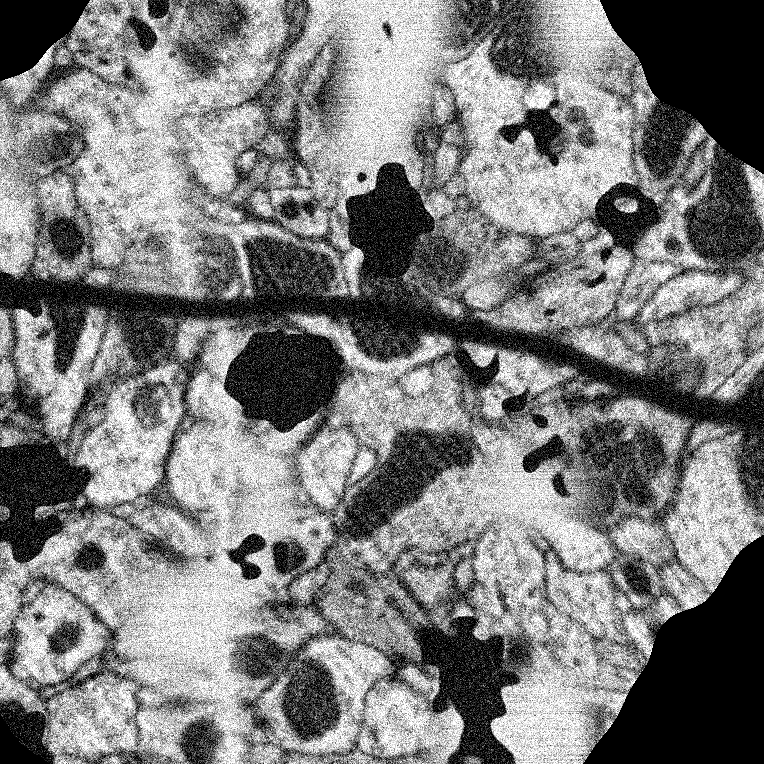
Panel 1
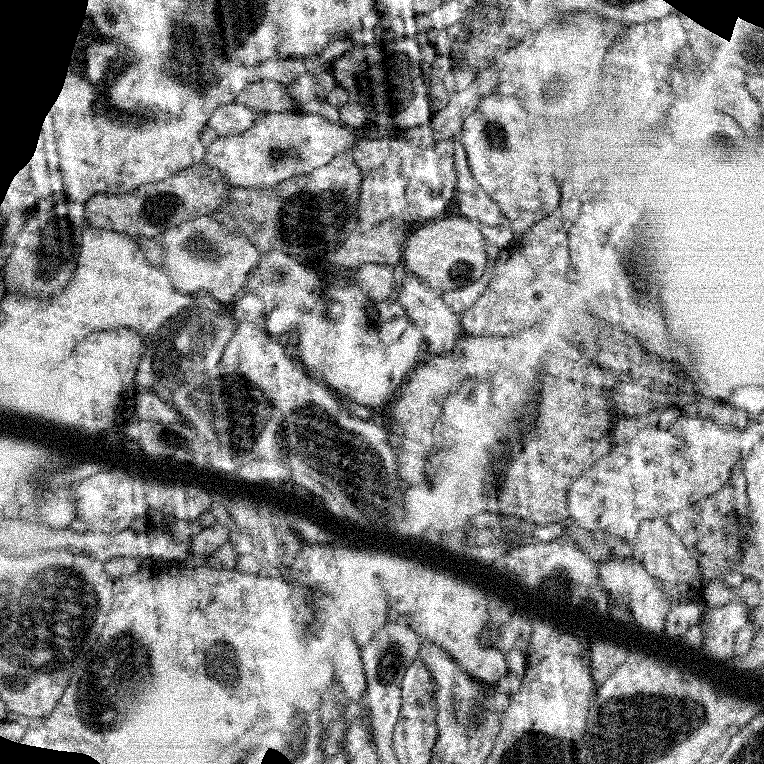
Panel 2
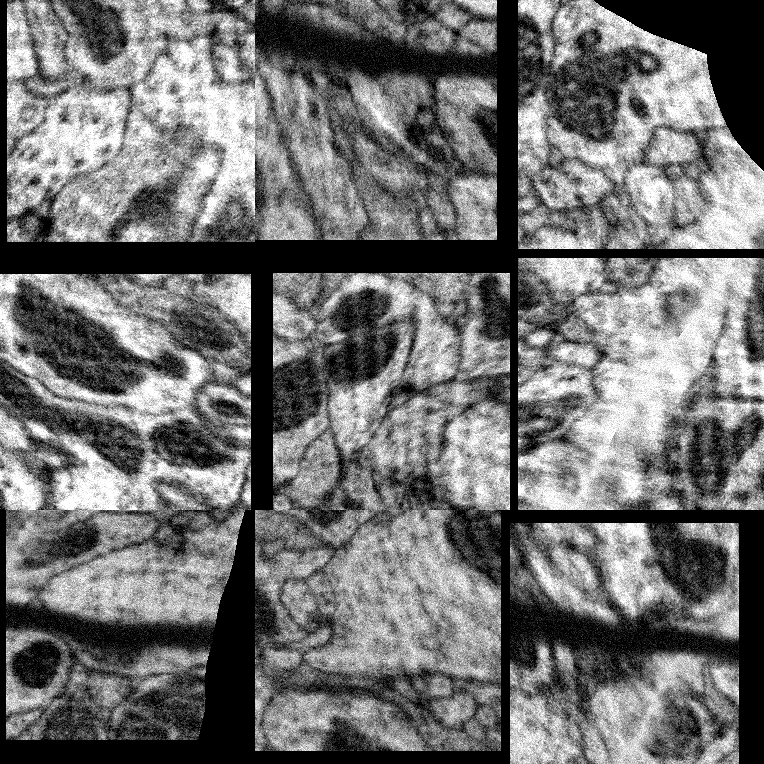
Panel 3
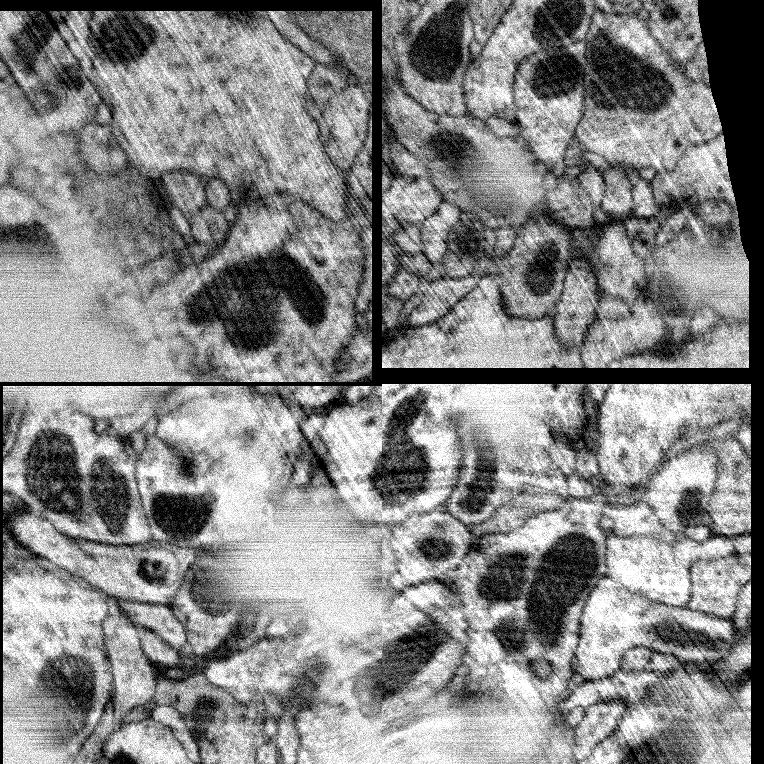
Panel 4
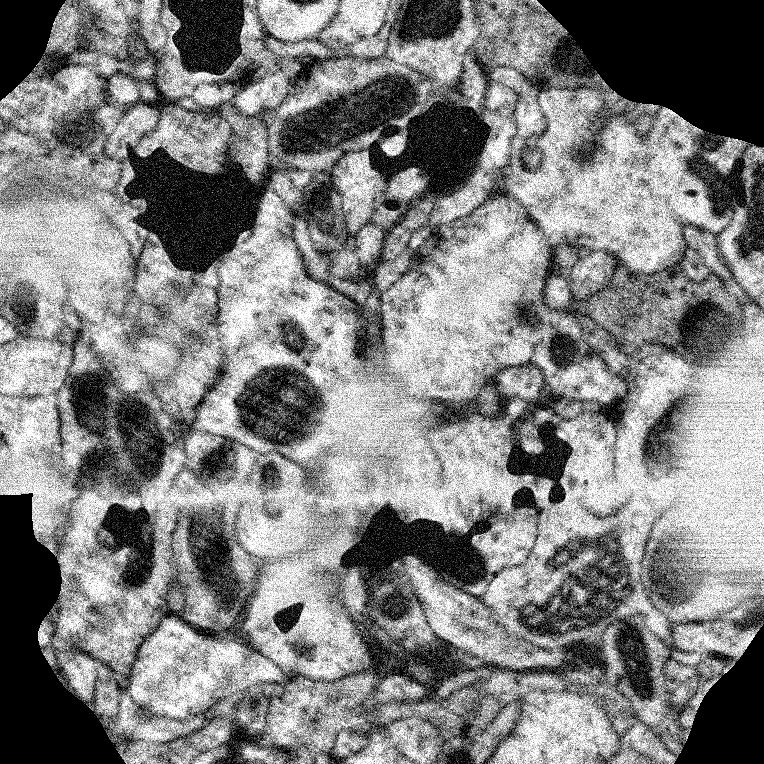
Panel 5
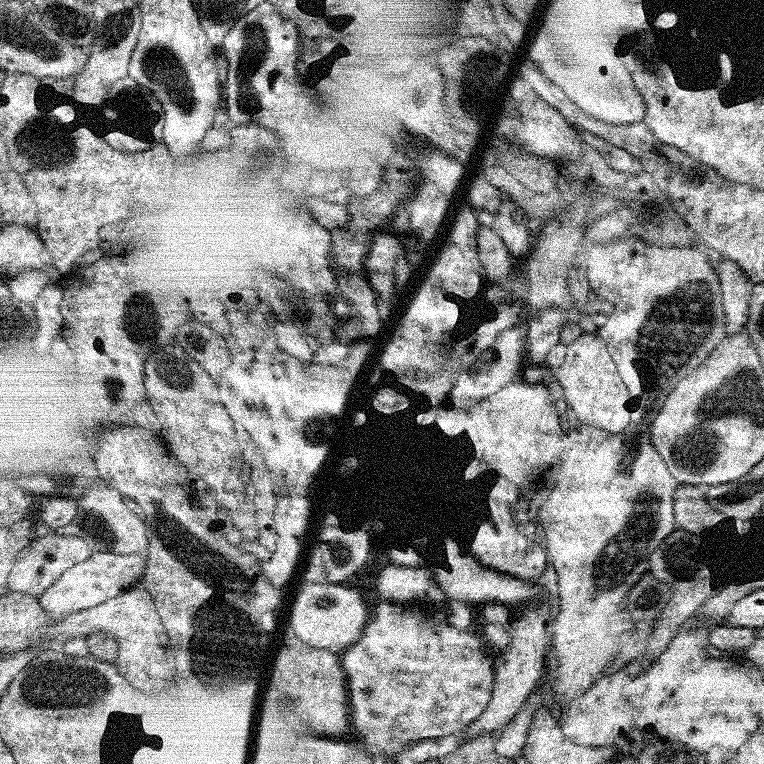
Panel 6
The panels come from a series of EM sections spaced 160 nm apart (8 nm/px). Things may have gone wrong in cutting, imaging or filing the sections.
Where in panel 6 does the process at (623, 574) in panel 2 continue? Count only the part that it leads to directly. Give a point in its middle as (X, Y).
(49, 318)

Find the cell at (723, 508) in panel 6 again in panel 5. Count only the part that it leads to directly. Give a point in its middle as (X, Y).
(748, 634)

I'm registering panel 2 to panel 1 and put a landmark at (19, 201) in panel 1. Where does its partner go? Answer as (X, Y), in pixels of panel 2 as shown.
(97, 179)

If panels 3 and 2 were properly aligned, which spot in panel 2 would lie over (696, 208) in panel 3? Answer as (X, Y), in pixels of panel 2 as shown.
(13, 473)

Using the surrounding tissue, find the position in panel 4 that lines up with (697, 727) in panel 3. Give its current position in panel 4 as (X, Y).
(192, 711)

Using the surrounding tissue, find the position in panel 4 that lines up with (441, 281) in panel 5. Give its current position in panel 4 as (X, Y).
(317, 303)

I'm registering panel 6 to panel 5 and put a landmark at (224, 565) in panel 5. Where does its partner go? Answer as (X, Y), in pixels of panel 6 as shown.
(312, 663)

